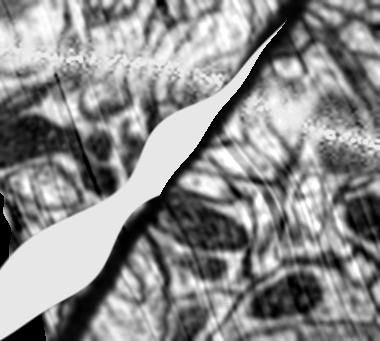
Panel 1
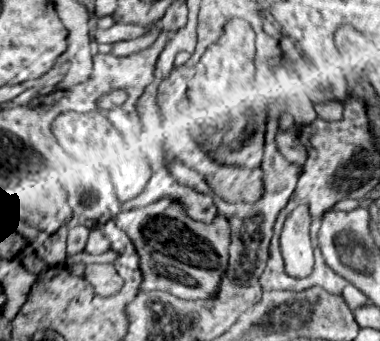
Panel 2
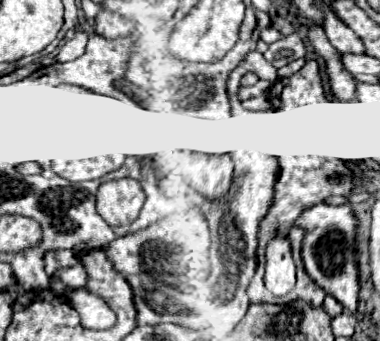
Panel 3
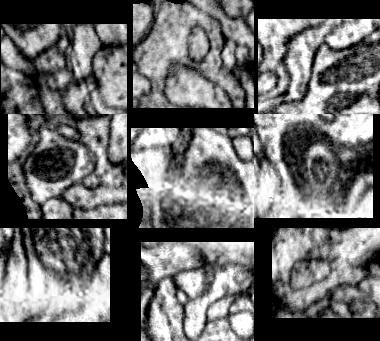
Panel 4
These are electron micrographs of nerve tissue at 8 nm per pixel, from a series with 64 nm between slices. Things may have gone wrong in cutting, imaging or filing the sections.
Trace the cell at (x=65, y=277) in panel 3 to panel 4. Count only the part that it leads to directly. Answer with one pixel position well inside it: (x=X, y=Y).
(x=192, y=282)

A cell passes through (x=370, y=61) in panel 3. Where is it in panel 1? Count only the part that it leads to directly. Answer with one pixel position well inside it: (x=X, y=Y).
(x=379, y=74)

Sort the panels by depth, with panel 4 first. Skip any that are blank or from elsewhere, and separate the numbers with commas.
4, 1, 2, 3

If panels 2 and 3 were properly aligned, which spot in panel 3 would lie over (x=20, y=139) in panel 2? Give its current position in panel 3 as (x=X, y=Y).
(x=21, y=176)

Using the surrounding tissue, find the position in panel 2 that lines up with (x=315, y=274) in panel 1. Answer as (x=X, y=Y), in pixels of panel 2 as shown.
(x=304, y=299)

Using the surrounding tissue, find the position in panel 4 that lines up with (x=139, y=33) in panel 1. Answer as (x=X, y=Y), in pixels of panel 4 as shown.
(x=12, y=104)

